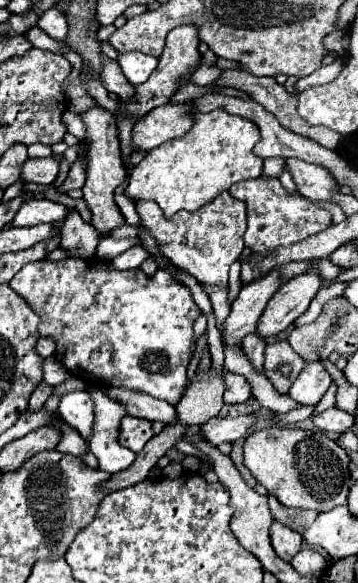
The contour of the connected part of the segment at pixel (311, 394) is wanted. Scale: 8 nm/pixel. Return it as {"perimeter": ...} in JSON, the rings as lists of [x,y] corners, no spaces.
{"perimeter":[[[319,361],[307,363],[303,373],[293,383],[289,397],[299,401],[301,405],[317,405],[325,395],[325,391],[329,389],[329,385],[331,385],[331,375],[325,371],[321,363]]]}

